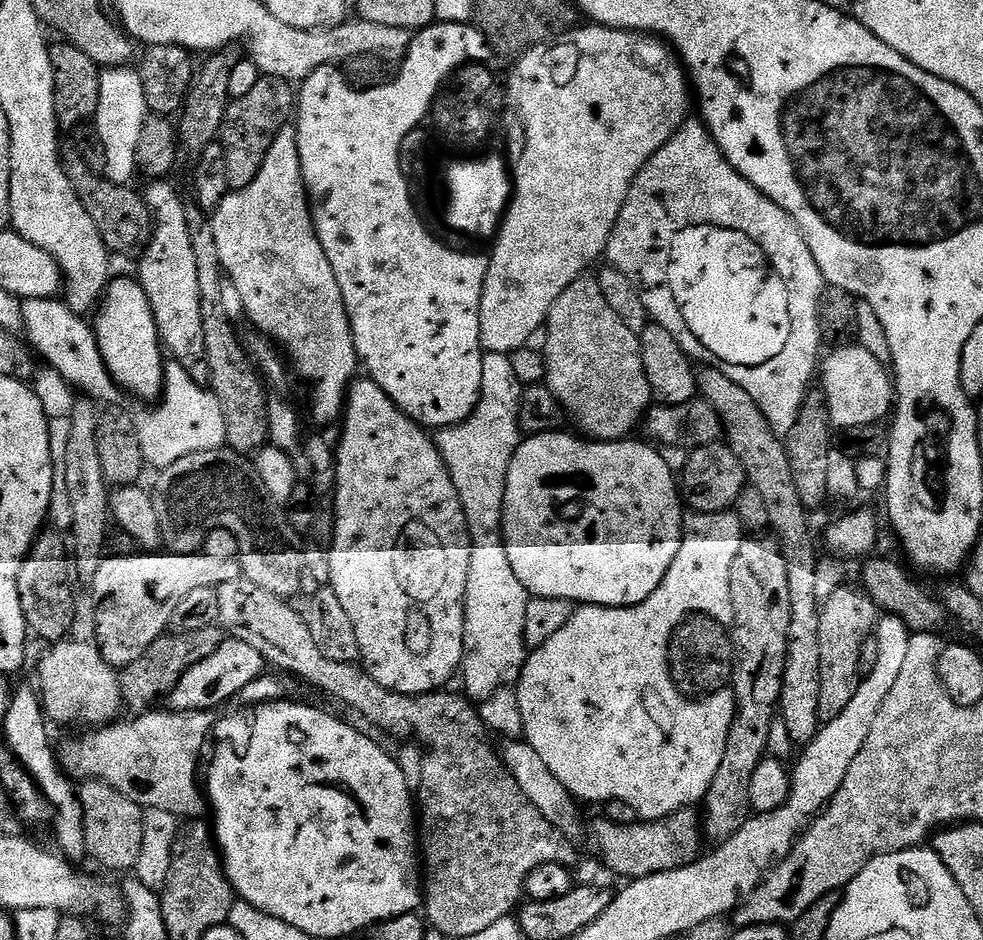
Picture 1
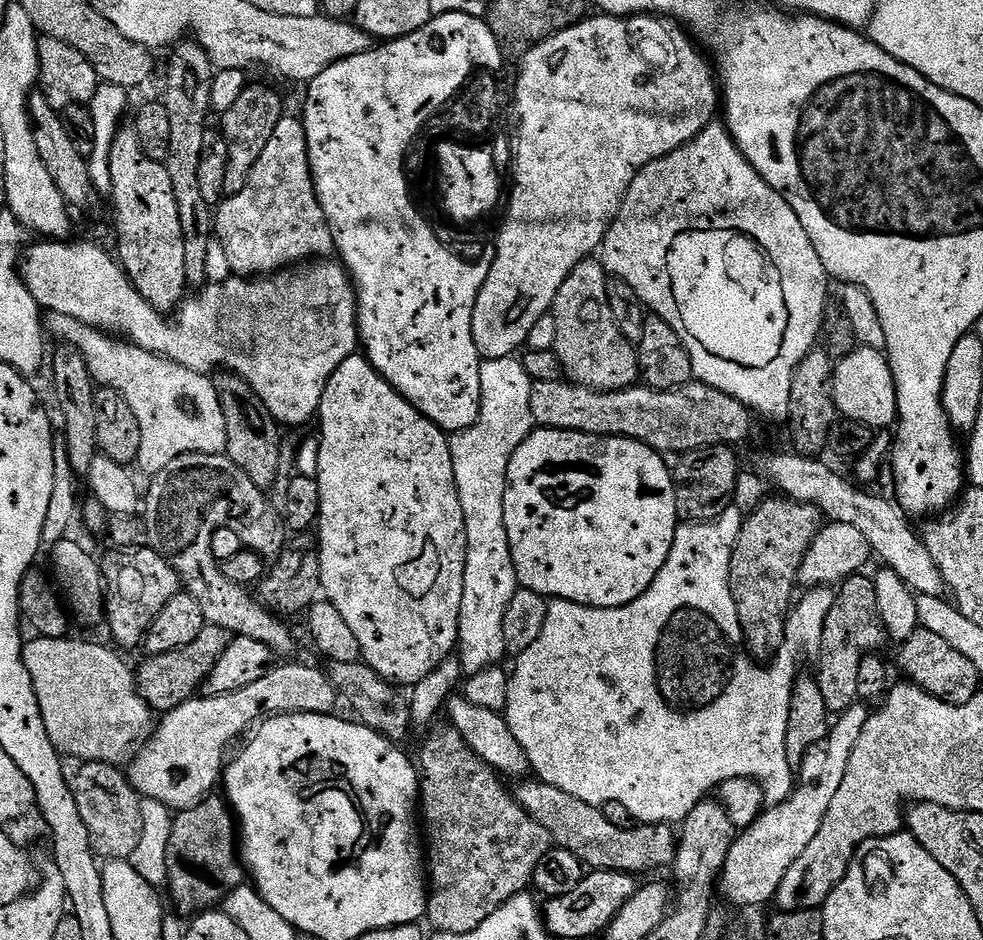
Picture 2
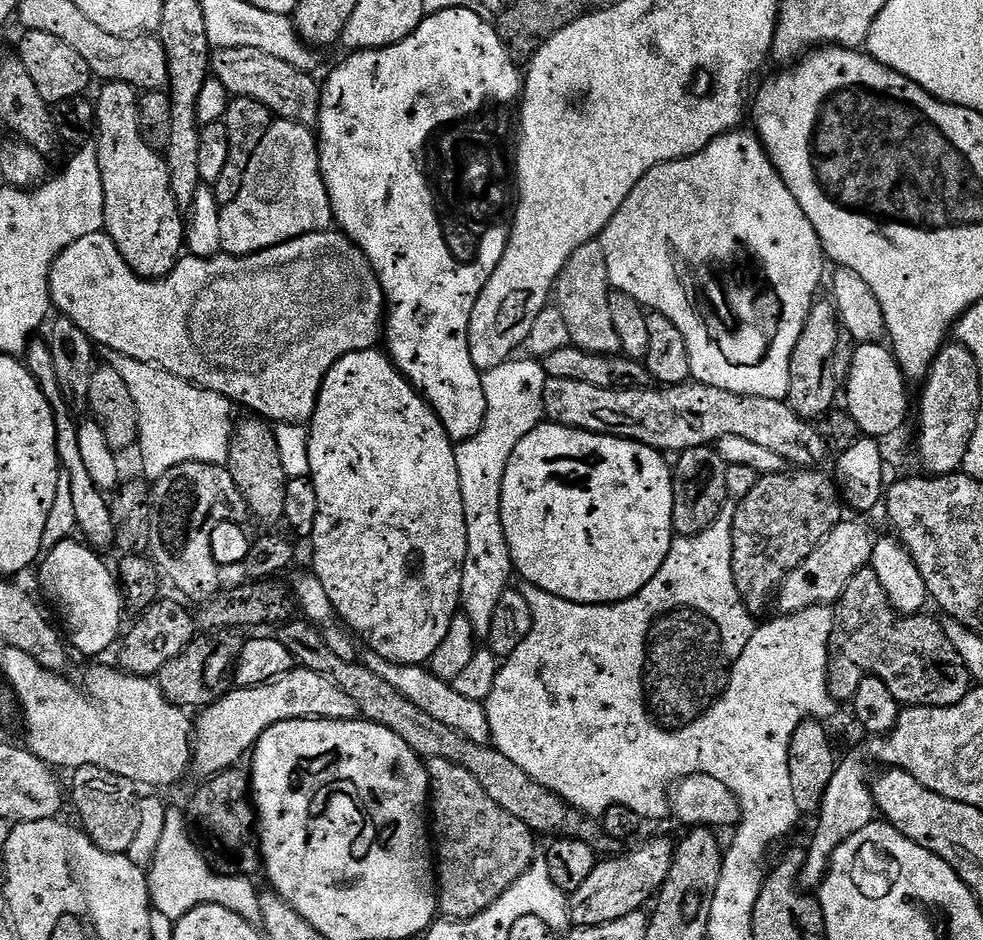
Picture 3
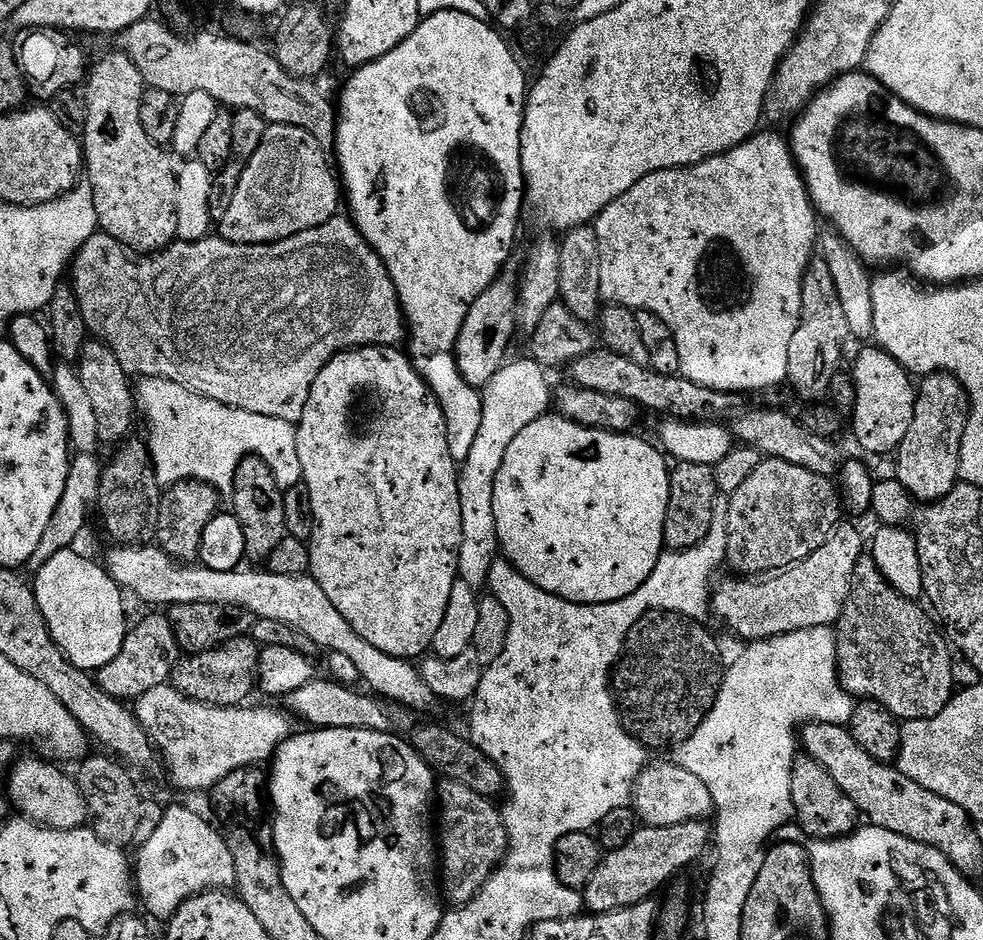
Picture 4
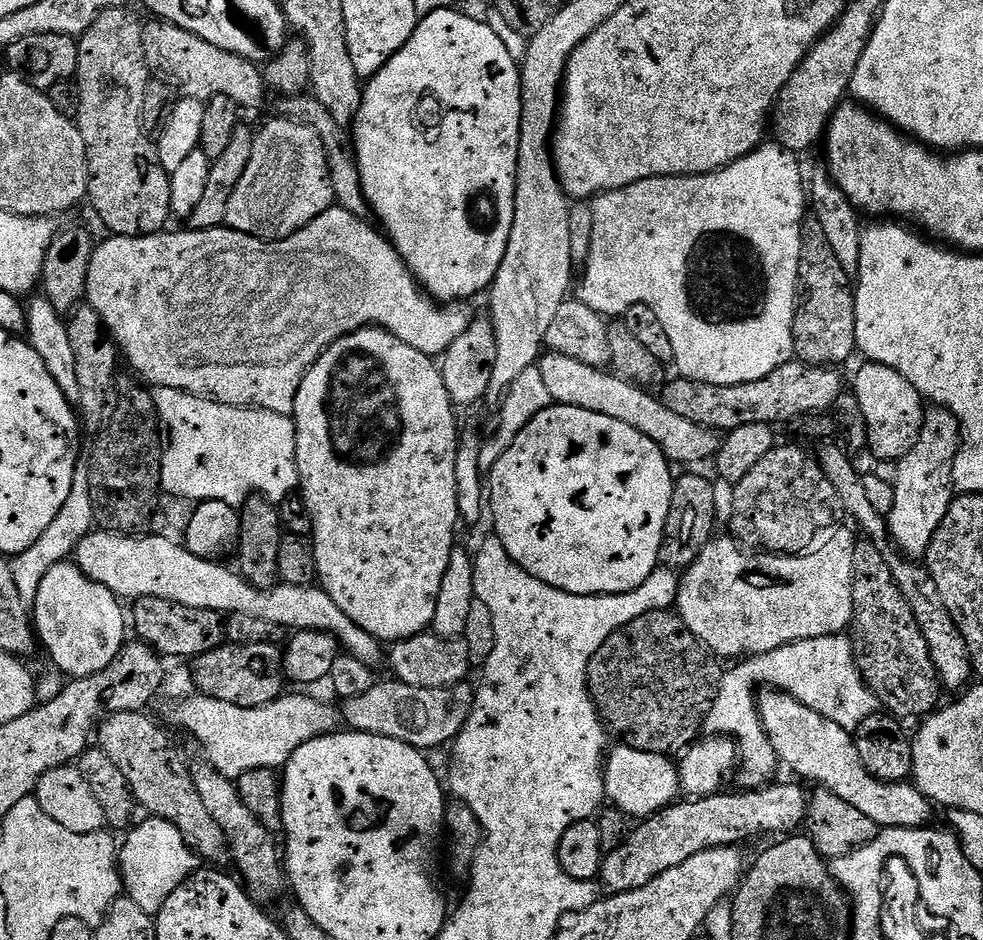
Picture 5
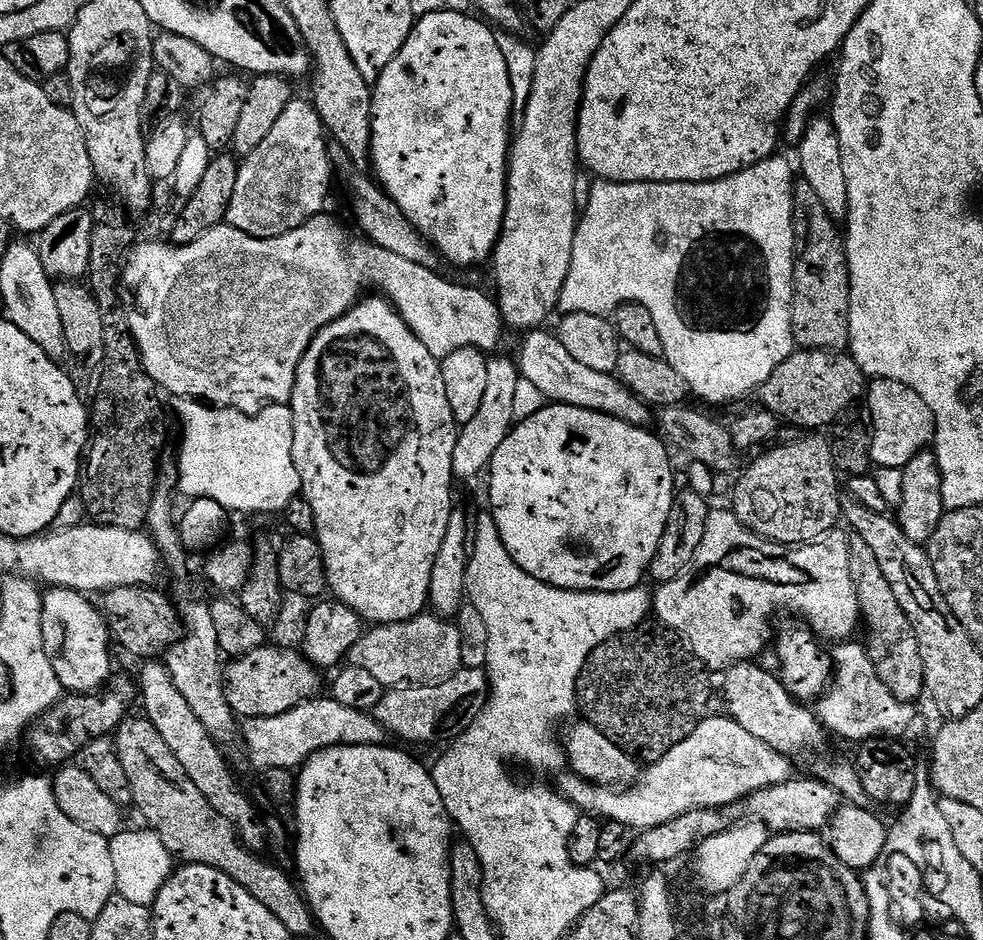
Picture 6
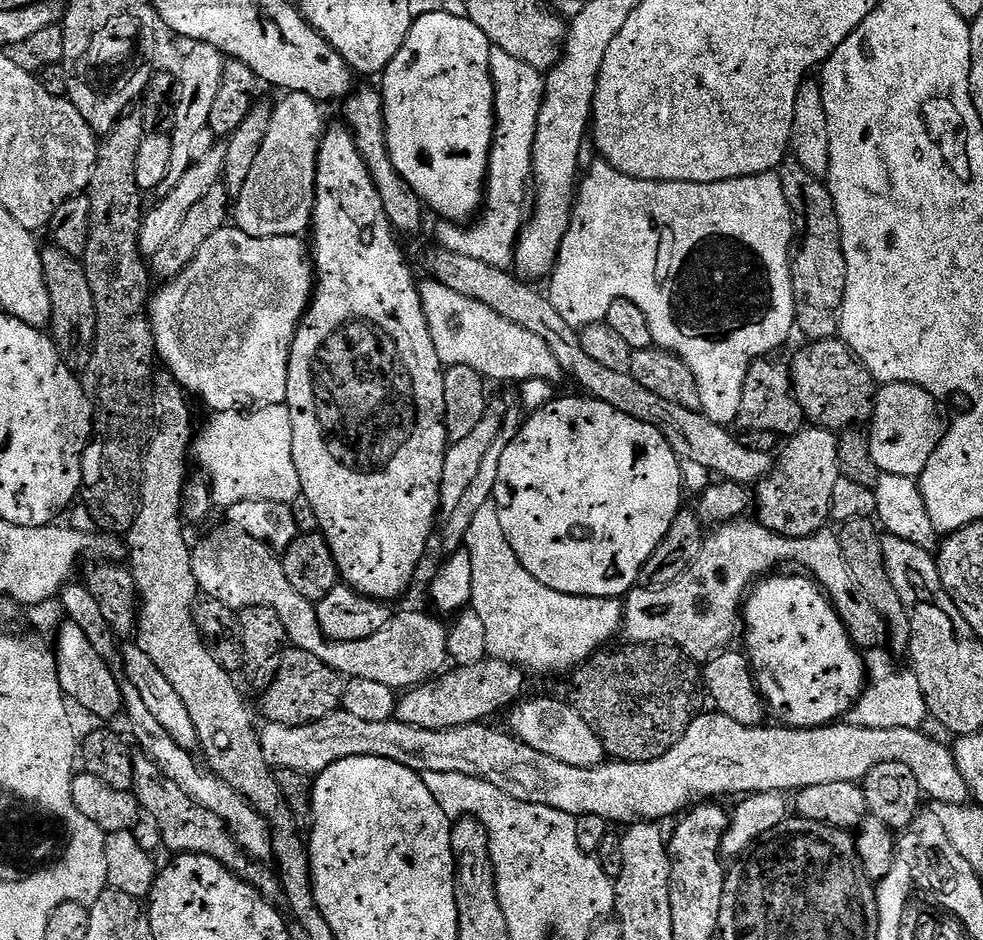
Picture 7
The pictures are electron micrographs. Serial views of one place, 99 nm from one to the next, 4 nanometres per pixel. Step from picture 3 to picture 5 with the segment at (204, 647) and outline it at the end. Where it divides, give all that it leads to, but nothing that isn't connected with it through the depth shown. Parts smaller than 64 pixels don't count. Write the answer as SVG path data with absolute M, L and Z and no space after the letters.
M226 642L220 648L210 650L206 654L195 657L192 668L192 680L196 683L195 691L201 696L218 698L222 702L234 702L234 706L266 706L266 702L274 702L285 695L286 677L284 674L284 658L281 649L274 644L234 644Z

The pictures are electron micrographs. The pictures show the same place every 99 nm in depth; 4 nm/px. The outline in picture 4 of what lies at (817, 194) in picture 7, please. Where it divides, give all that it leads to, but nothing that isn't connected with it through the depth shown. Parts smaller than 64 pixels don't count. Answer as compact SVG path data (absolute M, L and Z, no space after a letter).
M813 258L808 261L802 278L800 321L794 330L794 338L790 338L788 355L787 383L792 384L804 402L820 402L828 396L830 382L834 382L834 374L842 366L840 355L844 352L844 340L848 339L846 313L842 310L834 278L824 260Z

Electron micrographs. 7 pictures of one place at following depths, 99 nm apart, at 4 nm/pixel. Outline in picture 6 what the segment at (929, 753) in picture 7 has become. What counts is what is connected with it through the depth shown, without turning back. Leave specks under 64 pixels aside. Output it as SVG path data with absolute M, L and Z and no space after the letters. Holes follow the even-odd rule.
M313 698L305 700L294 710L286 710L286 714L278 714L274 718L254 718L244 720L244 748L248 751L248 760L257 770L266 768L299 769L314 755L334 746L374 746L384 744L386 733L375 715L358 710L350 710L350 706L342 706L342 702L331 698ZM712 714L696 727L690 738L678 742L670 754L649 763L635 782L619 788L591 784L580 776L567 774L559 777L558 791L581 813L604 822L620 822L631 830L643 830L674 822L674 818L694 810L739 805L758 790L793 779L791 762L787 755L742 730L731 716Z

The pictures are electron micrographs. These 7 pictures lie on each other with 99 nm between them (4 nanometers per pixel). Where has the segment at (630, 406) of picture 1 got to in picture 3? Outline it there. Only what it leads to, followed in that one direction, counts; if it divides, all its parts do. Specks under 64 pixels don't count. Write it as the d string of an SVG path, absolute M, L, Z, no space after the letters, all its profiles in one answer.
M599 239L586 242L586 246L578 246L578 250L570 254L570 262L562 266L562 274L556 279L554 306L562 314L562 318L566 318L566 330L570 330L572 344L590 354L615 356L620 352L618 334L610 319L609 291L606 254Z

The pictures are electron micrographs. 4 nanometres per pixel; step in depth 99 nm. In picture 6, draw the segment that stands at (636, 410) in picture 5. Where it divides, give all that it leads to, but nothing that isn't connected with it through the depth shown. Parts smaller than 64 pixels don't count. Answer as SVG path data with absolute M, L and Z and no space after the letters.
M532 330L525 335L528 337L520 344L518 363L521 377L534 382L548 402L578 406L582 410L594 410L639 428L651 425L651 420L653 423L653 409L639 400L613 373L590 370L590 366L577 362L566 351L566 346L562 346L559 335L552 333L551 336L544 331Z

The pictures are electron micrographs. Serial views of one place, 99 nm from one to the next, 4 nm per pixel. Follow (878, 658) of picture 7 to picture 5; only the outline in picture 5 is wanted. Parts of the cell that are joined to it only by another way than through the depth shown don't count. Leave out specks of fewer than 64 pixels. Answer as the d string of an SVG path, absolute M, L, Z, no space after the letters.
M847 635L806 638L770 654L747 657L737 668L728 668L720 682L716 701L706 721L706 728L712 736L731 738L738 749L738 776L745 789L751 790L767 785L778 769L776 751L763 722L760 720L758 692L755 688L762 685L765 689L785 692L798 702L818 710L822 718L838 722L838 726L854 730L866 722L866 718L877 715L876 695L868 689L868 684L856 665L856 655L851 639Z

